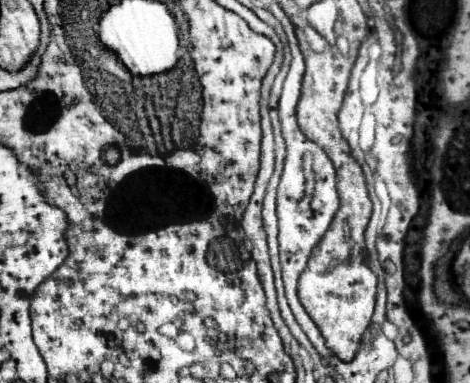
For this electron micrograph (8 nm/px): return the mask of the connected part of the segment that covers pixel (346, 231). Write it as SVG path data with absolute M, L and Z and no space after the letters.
M296 33L296 35L300 41L300 51L306 61L302 93L296 107L296 119L302 133L314 143L318 143L332 159L336 169L336 189L340 195L340 209L334 215L326 231L326 237L322 237L320 243L314 247L308 259L308 265L298 279L298 297L302 299L306 313L314 319L314 323L318 323L318 329L322 331L326 347L342 361L352 361L360 347L362 333L370 325L374 301L376 301L374 297L376 277L364 265L364 257L366 257L364 229L372 215L372 201L368 197L364 173L360 165L354 161L354 157L350 155L350 147L338 127L338 111L342 107L350 69L356 61L358 51L350 51L348 57L344 57L334 47L328 47L328 51L324 53L314 53L310 51L304 39L304 33Z

